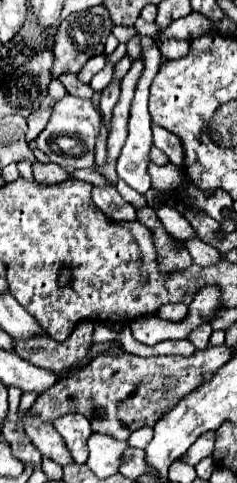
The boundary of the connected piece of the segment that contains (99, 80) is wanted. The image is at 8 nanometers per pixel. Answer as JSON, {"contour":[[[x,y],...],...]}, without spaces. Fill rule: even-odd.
{"contour":[[[108,62],[108,64],[106,64],[106,68],[104,68],[104,70],[100,70],[100,72],[92,78],[90,86],[92,86],[96,92],[102,92],[102,90],[106,88],[106,84],[112,80],[112,76],[114,76],[114,64],[112,64],[112,62]]]}

